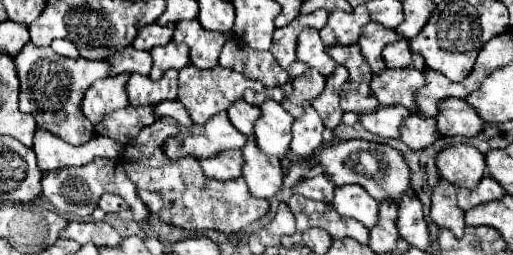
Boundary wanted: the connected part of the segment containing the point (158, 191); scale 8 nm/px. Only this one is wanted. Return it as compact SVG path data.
M157 117L155 123L147 125L139 137L123 151L125 173L135 183L137 195L149 213L159 213L163 223L179 227L187 237L195 237L203 231L219 231L227 235L239 233L269 213L269 201L253 197L245 187L245 179L215 181L205 177L199 161L193 157L181 161L165 159L161 145L165 137L174 137L178 133L176 120Z

